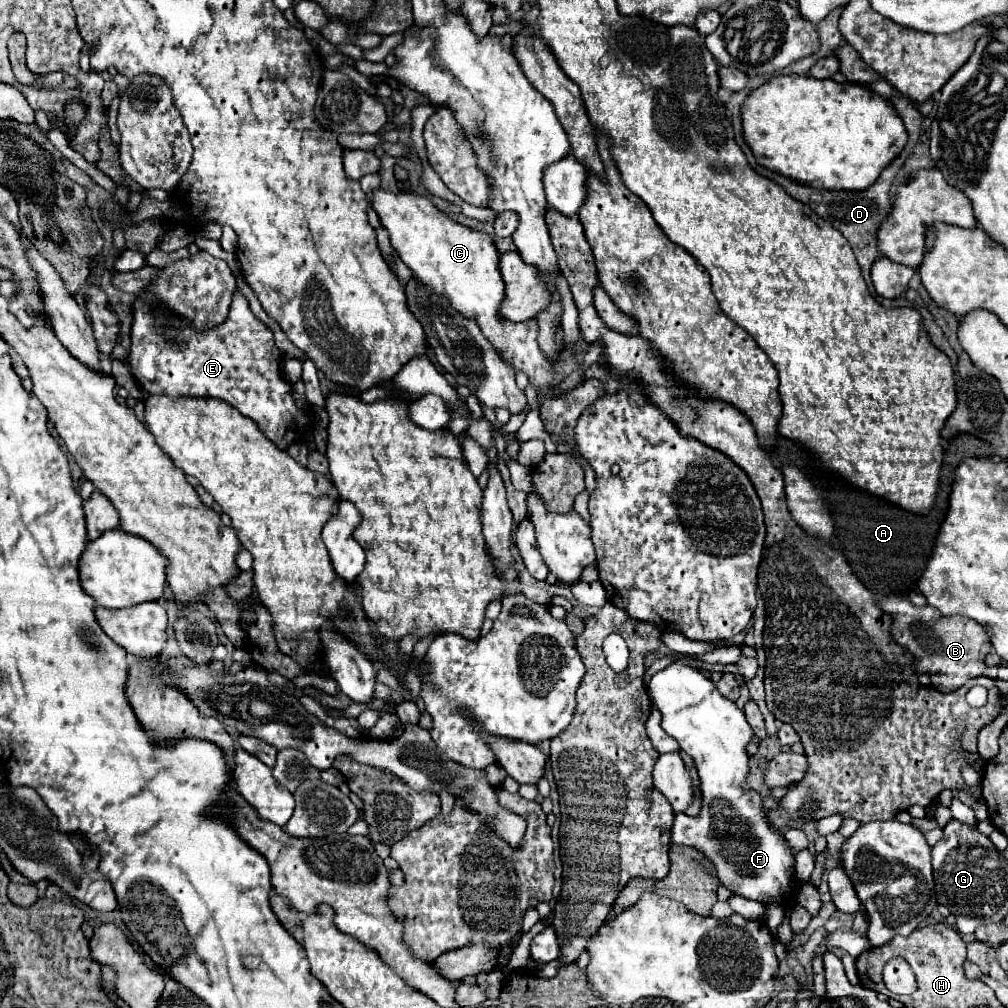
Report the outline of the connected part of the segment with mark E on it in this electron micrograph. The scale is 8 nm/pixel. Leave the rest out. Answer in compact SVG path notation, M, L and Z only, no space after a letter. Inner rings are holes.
M235 291L227 321L207 329L207 333L199 333L191 321L171 313L161 301L147 303L137 297L127 361L141 391L167 397L219 397L251 417L281 449L287 449L301 435L301 413L293 403L291 385L281 373L283 355L273 341L273 333L253 315L241 291ZM169 335L185 337L175 339Z

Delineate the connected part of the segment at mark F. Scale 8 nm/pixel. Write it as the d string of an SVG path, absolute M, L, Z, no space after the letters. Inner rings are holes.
M671 663L669 667L657 671L649 681L649 695L655 707L663 715L661 727L665 729L667 735L677 739L679 747L687 755L693 757L701 781L701 799L703 799L701 811L697 817L675 813L675 821L671 827L671 841L699 849L715 865L719 883L723 887L729 887L735 895L753 899L765 907L777 903L779 907L789 909L795 903L793 849L787 843L787 839L781 835L781 831L771 829L771 825L767 825L767 809L763 807L763 797L747 785L747 777L749 777L747 745L753 741L753 731L745 719L743 709L739 709L733 701L725 699L717 691L715 683L707 679L701 671L681 663Z

